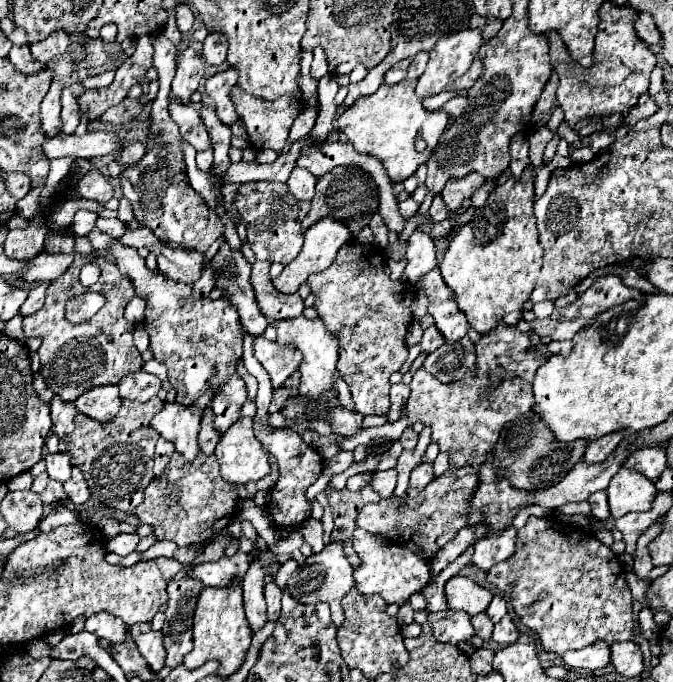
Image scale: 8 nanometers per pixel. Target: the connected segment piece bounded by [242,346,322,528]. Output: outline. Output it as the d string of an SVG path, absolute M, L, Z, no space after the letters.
M244 346L244 366L246 370L258 380L258 396L256 396L256 418L254 418L254 432L256 438L262 442L262 446L266 446L266 450L276 458L278 468L280 468L280 478L272 490L272 498L268 502L268 516L272 518L272 522L278 528L294 528L300 526L308 520L310 516L310 504L306 498L306 490L308 486L312 486L316 482L316 478L322 474L322 456L318 454L318 450L314 450L312 446L308 446L300 434L296 432L286 432L280 428L272 428L268 424L268 406L272 402L272 394L274 394L274 386L270 384L270 376L266 376L266 370L258 364L258 360L254 360L254 350L250 346Z

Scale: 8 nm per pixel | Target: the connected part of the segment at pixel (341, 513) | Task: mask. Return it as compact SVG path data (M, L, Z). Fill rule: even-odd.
M328 486L326 494L334 516L334 538L344 538L344 542L350 540L350 532L356 528L356 516L362 510L362 506L380 500L380 496L372 490L372 486L366 486L358 492L332 490Z

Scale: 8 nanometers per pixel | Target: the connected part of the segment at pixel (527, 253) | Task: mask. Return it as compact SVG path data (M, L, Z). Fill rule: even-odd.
M528 166L520 180L510 178L506 184L500 184L486 206L476 210L472 222L452 236L440 262L442 278L456 294L458 308L480 334L490 332L498 318L506 324L518 324L522 320L522 306L530 298L542 268L542 248L538 244L538 228L532 210L532 172L532 166Z

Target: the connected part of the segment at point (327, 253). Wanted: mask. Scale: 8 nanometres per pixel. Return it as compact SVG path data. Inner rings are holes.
M322 218L318 224L314 224L312 228L306 230L302 252L298 254L296 260L292 260L292 262L282 270L282 274L280 274L278 278L274 278L274 286L276 286L280 292L284 292L284 294L294 294L294 292L300 288L300 284L306 282L306 278L308 278L310 274L316 274L316 272L326 270L326 268L336 260L338 250L340 250L346 242L350 242L350 240L352 240L352 234L350 234L350 230L348 230L342 222L336 222L334 218Z

